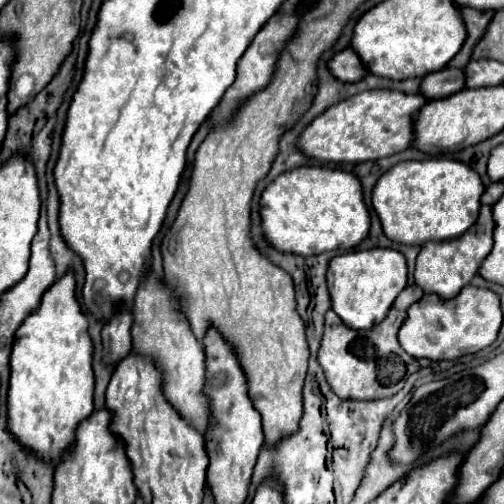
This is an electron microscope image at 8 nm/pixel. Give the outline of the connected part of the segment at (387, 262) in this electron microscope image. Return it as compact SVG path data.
M368 249L350 251L338 255L328 265L328 289L332 297L332 309L352 329L368 329L380 323L392 307L398 293L406 287L406 259L394 249Z

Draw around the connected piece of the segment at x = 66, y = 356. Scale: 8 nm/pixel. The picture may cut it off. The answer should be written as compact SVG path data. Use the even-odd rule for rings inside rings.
M68 271L56 283L52 283L36 311L24 319L20 329L16 331L16 341L10 357L10 389L8 389L8 427L24 443L24 447L32 447L36 455L44 461L58 463L62 453L72 445L74 429L78 421L86 419L94 411L92 395L94 395L94 371L92 371L92 339L88 335L88 319L80 311L80 303L76 299L76 281L74 273Z

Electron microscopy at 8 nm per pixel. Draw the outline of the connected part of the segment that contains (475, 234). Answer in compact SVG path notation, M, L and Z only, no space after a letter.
M482 205L478 221L464 235L460 235L456 239L450 239L450 241L428 241L426 245L422 245L422 251L416 259L416 271L414 271L416 285L422 287L424 293L434 293L434 295L444 297L444 299L456 297L460 293L460 289L464 285L468 285L470 279L478 273L480 263L490 253L490 249L492 249L492 229L494 229L492 207Z

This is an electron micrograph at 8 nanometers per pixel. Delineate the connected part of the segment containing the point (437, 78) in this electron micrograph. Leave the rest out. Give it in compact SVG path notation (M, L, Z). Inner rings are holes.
M444 67L440 71L434 71L422 79L420 93L428 99L440 99L448 97L452 93L458 93L464 87L464 71L456 67Z

